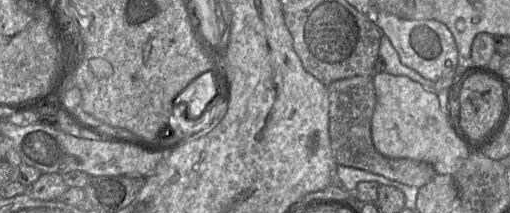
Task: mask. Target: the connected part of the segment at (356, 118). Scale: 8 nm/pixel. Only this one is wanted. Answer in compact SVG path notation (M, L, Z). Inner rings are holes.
M371 76L342 79L326 86L330 143L338 166L360 169L417 188L429 183L437 175L429 163L410 159L390 159L375 149L371 136L371 121L376 95Z

